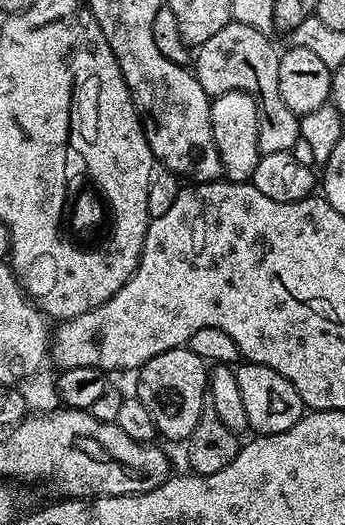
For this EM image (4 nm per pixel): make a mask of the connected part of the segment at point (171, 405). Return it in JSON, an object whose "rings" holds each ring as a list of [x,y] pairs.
{"rings":[[[188,346],[164,350],[164,354],[156,354],[142,368],[137,369],[138,399],[152,414],[157,435],[167,436],[170,440],[189,441],[192,430],[202,420],[202,413],[208,404],[208,365],[200,359]]]}

